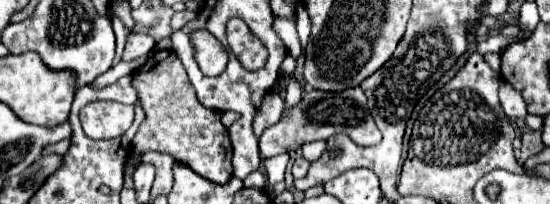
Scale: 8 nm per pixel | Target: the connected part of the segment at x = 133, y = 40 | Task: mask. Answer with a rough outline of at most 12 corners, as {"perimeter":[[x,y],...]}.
{"perimeter":[[131,31],[123,61],[151,53],[155,41],[147,33]]}

